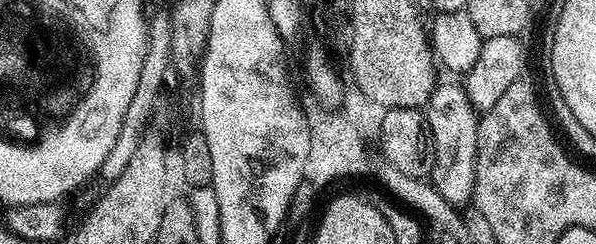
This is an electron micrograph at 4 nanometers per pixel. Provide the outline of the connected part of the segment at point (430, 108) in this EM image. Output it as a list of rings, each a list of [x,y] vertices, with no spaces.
[[[439,83],[424,108],[424,115],[430,127],[430,137],[434,139],[434,189],[448,203],[466,206],[471,203],[474,195],[474,167],[480,116],[469,100],[465,87],[461,83],[458,84]]]

